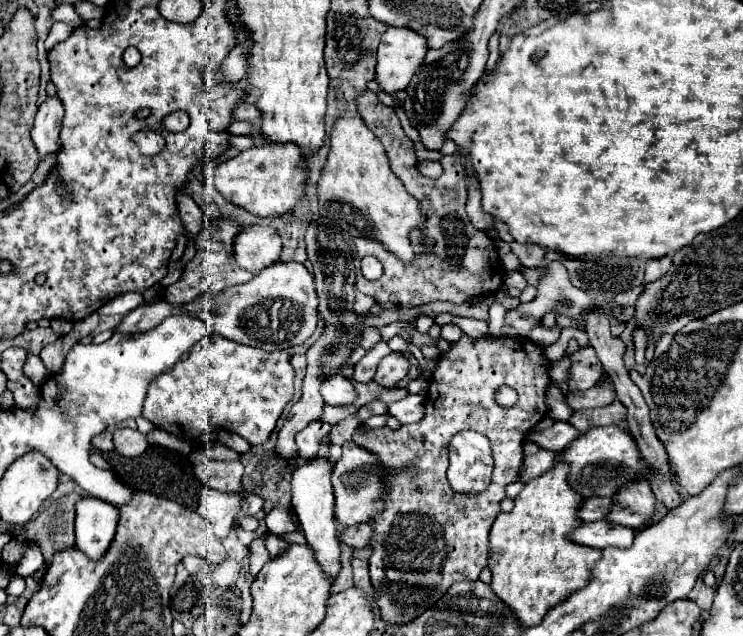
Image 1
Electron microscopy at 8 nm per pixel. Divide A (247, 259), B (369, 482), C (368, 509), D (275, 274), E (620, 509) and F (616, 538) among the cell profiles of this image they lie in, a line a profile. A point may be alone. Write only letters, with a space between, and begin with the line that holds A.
A
B C
D
E
F

